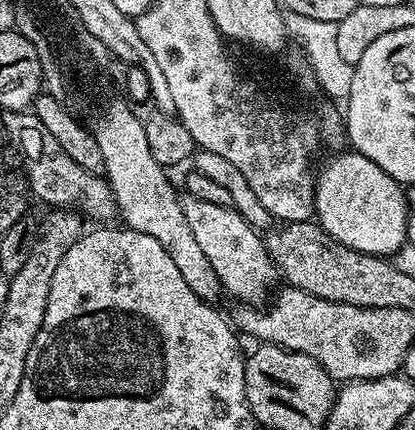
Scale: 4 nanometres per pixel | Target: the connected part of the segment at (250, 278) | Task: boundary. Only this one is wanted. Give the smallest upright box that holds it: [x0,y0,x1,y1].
[181,194,280,305]

